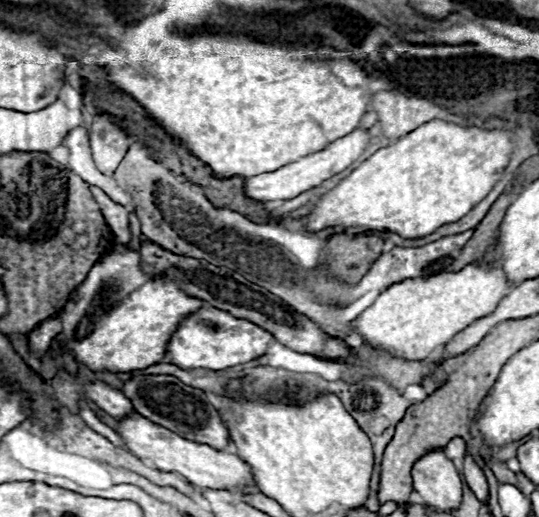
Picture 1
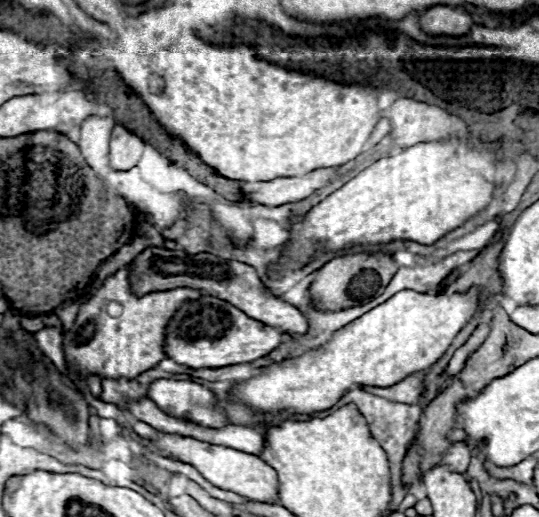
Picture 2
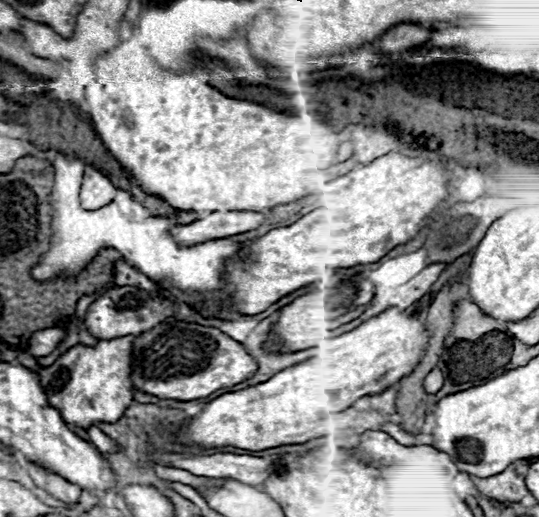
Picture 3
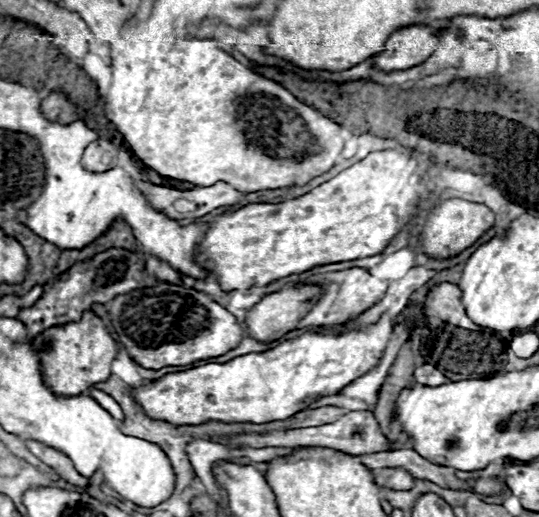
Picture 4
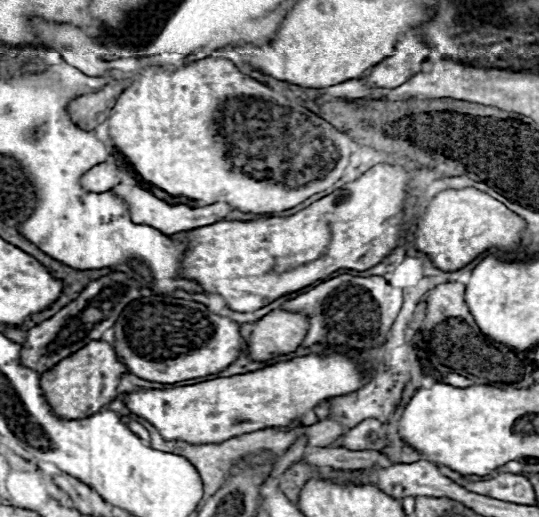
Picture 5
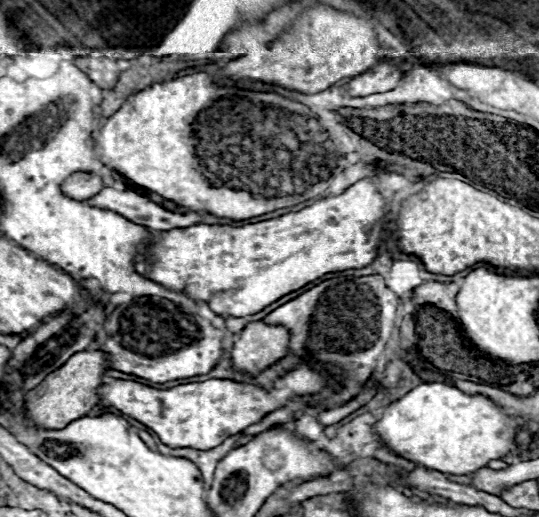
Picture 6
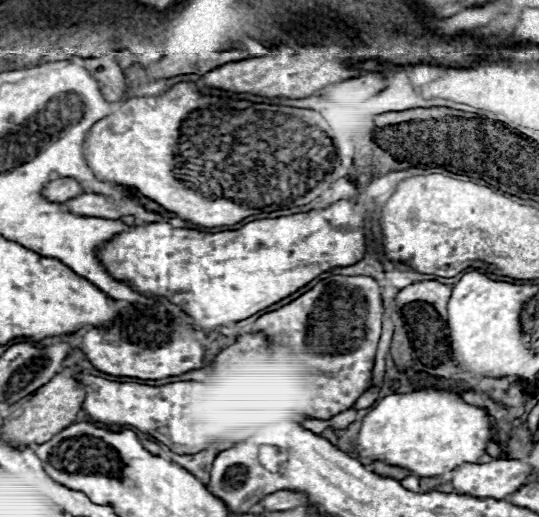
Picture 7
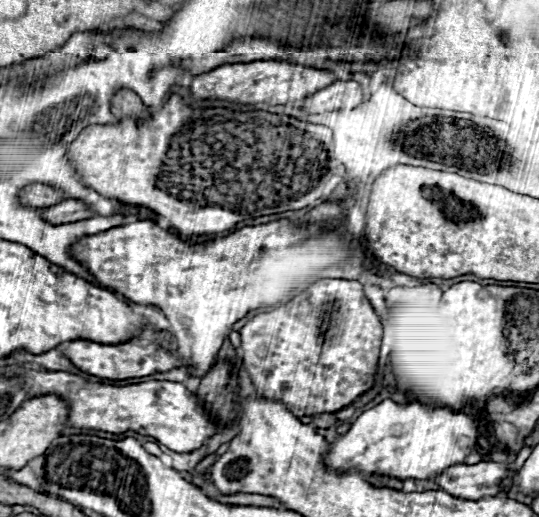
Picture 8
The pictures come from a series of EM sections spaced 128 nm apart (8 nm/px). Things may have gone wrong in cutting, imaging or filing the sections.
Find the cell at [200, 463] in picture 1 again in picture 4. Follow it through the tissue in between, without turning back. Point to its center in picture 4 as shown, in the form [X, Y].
[252, 501]

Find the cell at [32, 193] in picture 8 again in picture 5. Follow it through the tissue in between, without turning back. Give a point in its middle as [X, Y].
[102, 179]

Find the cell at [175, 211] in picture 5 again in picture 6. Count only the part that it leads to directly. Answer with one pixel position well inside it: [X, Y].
[138, 208]

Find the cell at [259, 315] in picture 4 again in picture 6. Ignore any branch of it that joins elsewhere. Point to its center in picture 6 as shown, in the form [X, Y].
[260, 347]

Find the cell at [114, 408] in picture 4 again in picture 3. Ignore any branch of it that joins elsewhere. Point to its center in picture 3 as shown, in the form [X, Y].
[105, 445]

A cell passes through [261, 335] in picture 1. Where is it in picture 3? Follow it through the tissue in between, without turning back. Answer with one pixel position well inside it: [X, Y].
[175, 361]

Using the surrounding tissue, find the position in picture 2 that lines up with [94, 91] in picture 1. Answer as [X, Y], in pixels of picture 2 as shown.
[119, 82]

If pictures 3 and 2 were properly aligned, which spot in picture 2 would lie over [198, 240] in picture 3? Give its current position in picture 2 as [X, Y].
[217, 214]

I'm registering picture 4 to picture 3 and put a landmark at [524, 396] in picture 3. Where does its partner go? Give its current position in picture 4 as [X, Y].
[517, 395]

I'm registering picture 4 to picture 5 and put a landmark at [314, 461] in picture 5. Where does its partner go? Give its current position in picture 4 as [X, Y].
[294, 453]

